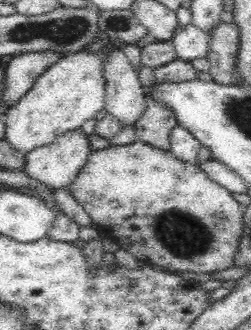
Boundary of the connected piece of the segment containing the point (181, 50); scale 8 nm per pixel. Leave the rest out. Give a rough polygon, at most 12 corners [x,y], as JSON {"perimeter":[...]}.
{"perimeter":[[192,23],[170,41],[183,61],[207,56],[209,35]]}

